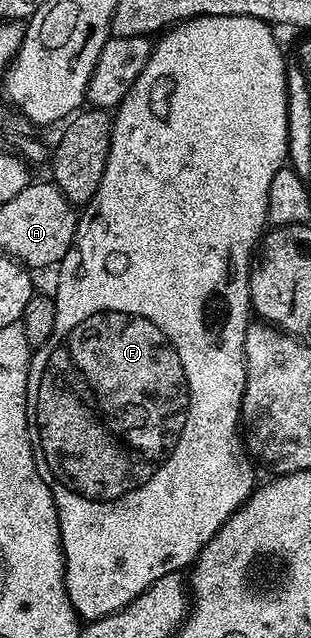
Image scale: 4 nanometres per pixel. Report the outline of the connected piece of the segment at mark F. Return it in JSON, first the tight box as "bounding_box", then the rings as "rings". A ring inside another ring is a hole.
{"bounding_box":[27,16,289,622],"rings":[[[195,16],[191,20],[185,20],[181,24],[166,29],[154,41],[149,62],[145,62],[145,70],[141,70],[141,74],[131,83],[131,89],[127,91],[125,98],[119,103],[119,107],[114,109],[109,154],[105,162],[105,174],[101,174],[101,186],[97,186],[97,194],[93,194],[93,198],[78,213],[73,242],[69,246],[65,258],[59,261],[57,265],[59,285],[53,289],[55,305],[57,306],[57,326],[53,326],[53,334],[40,348],[34,349],[31,357],[29,378],[27,379],[27,434],[31,438],[35,465],[45,482],[45,486],[49,486],[53,507],[57,510],[59,533],[63,543],[63,585],[67,588],[67,597],[73,606],[76,617],[83,622],[100,620],[103,616],[120,612],[126,604],[133,603],[146,588],[154,586],[165,574],[170,572],[182,573],[188,566],[194,565],[195,559],[199,557],[200,550],[218,534],[219,527],[249,499],[257,487],[257,481],[255,481],[256,465],[241,439],[240,432],[243,395],[247,381],[247,359],[243,347],[245,346],[245,334],[253,320],[251,306],[253,253],[268,227],[267,199],[269,198],[269,186],[273,182],[273,174],[277,174],[277,170],[285,167],[289,160],[287,154],[287,60],[271,32],[274,32],[272,25],[265,20],[258,20],[252,16]]]}

